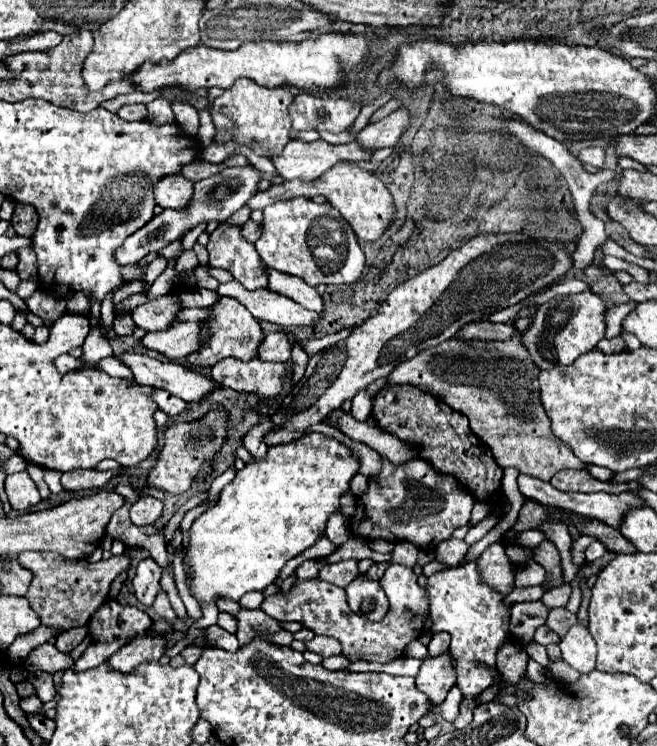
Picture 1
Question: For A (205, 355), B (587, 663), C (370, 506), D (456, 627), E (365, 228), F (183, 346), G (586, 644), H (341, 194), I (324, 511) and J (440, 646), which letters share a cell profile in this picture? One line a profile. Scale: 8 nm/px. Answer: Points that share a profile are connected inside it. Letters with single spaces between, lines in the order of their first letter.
A
B G
C
D
E H
F
I
J

